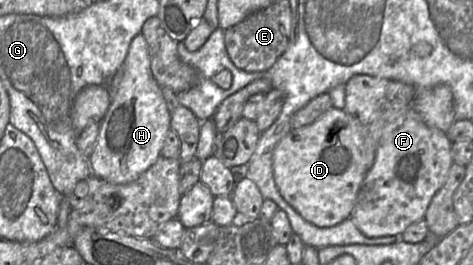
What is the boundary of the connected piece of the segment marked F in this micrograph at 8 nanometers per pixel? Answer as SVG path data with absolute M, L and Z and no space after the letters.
M412 108L389 123L349 217L359 231L369 238L400 236L410 224L423 219L431 199L446 181L453 163L451 147L447 134L426 125Z

